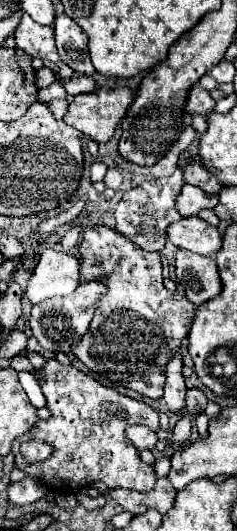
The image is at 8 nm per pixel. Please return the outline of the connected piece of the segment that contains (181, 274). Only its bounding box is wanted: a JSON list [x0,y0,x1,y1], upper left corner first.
[175,248,221,306]

